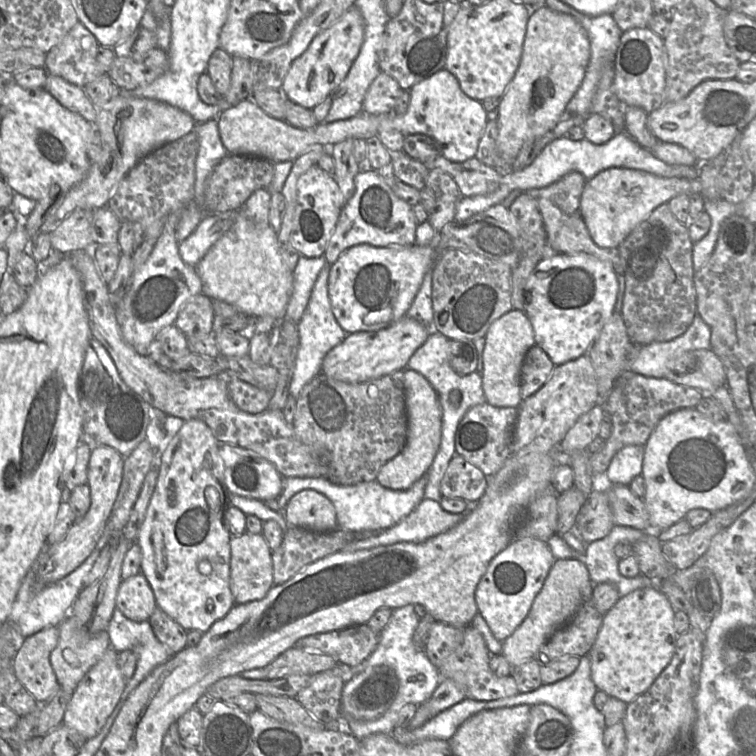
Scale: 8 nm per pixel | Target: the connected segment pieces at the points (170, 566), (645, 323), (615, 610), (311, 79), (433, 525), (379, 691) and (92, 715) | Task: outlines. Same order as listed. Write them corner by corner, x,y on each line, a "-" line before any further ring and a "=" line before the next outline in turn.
184,421
160,455
156,487
136,539
142,551
141,573
154,593
157,606
186,631
205,633
235,605
230,590
232,535
226,520
229,493
223,480
219,446
220,443
204,421
=
663,203
617,247
625,277
621,315
631,344
670,341
691,325
697,314
693,244
687,225
675,218
668,203
=
654,586
636,589
618,599
603,615
601,628
587,653
597,690
628,705
650,688
675,652
679,636
674,627
675,611
665,594
=
351,7
332,26
314,37
306,51
296,58
286,74
281,91
300,106
313,109
338,88
357,58
364,41
365,22
357,7
=
423,499
416,509
391,528
354,539
340,552
356,552
399,542
422,543
460,523
467,512
446,512
434,499
=
385,665
352,673
341,693
341,714
350,719
380,718
394,702
399,689
395,671
=
110,647
102,658
90,668
71,695
63,723
75,729
86,740
96,736
119,703
126,685
126,679
117,663
118,652

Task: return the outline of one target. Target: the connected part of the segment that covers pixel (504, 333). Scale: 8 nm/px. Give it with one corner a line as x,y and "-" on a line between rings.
512,309
495,320
485,335
483,350
482,388
486,402
495,407
516,407
522,398
520,372
527,351
535,345
534,330
529,317
521,310

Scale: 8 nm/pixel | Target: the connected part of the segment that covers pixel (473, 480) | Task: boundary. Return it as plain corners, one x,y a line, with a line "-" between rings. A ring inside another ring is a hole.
455,454
441,479
440,494
475,504
484,494
487,483
488,477
479,468

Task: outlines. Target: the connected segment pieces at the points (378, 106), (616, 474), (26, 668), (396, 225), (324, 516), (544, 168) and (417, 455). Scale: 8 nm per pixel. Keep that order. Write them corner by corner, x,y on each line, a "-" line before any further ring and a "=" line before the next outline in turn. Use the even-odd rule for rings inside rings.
381,71
365,94
363,111
374,115
393,112
403,91
393,77
=
625,446
612,457
605,475
613,485
629,485
635,476
641,475
643,457
644,446
=
47,627
20,639
12,660
14,677
39,704
44,704
60,690
50,663
50,654
56,647
58,638
58,627
=
362,168
355,177
355,192
342,208
324,253
325,259
328,264
334,264
346,250
359,244
375,247
412,245
416,242
417,226
412,206
394,194
381,173
=
312,489
296,493
283,509
283,514
291,526
318,532
338,529
333,503
325,495
=
616,132
609,141
600,145
594,144
586,138
573,141
563,136
548,143
529,166
520,171
512,169
508,174
503,175
499,187
495,191
485,195
461,197
456,205
455,220
465,221
493,205
501,204
513,190
525,192
534,188
543,188
558,181
571,171
580,172
588,181
599,172
611,167
643,170
664,178
699,178
698,166
667,164
656,158
650,150
642,148
625,132
=
404,370
404,390
408,417
407,441
402,451
379,471
376,481
395,491
409,489
431,467
439,450
442,436
442,407
439,396
430,382
420,373

